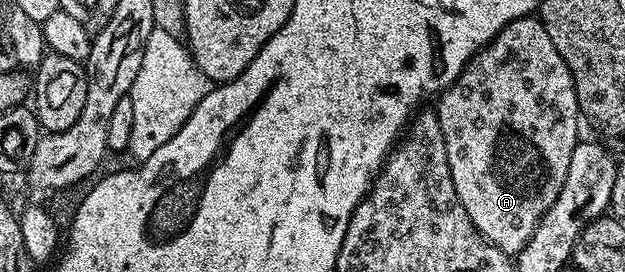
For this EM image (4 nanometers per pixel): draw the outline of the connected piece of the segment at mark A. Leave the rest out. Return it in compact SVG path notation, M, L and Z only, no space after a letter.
M528 16L513 20L505 28L501 28L501 32L490 44L472 56L470 62L457 76L455 83L438 95L437 102L439 102L437 113L441 132L445 136L445 152L449 156L449 172L453 176L453 186L459 202L465 208L465 212L469 212L469 220L473 220L473 224L482 238L486 238L488 242L501 248L501 252L512 256L519 255L521 248L525 248L529 236L533 236L541 216L545 216L545 212L549 212L549 208L553 208L553 200L557 200L557 196L561 196L561 188L569 176L569 160L573 160L573 148L581 141L581 134L579 134L581 115L575 81L565 60L561 60L561 52L557 52L557 48L553 48L553 40L549 40L549 32L545 32L538 17Z

